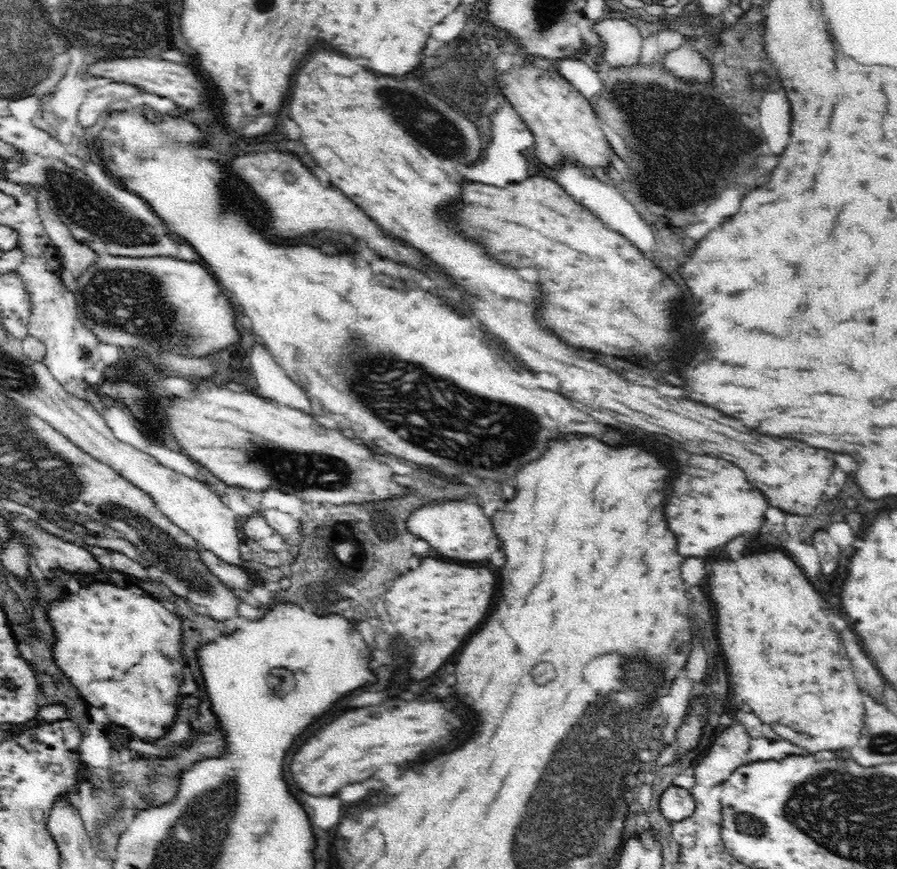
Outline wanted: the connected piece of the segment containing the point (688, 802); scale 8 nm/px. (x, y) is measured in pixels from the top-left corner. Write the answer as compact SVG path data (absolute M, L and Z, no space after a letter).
M671 785L659 798L661 813L672 823L691 817L696 811L694 797L689 790L680 786Z

